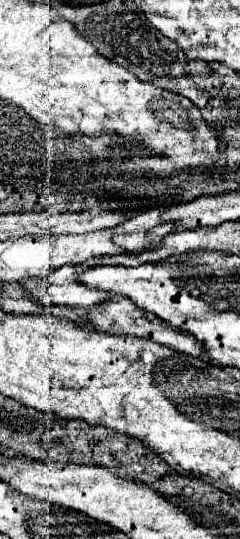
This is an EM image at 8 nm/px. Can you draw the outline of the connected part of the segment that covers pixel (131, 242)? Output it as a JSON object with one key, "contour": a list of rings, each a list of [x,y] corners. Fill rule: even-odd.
{"contour":[[[164,221],[156,225],[154,231],[150,231],[150,235],[130,233],[130,235],[118,235],[118,239],[114,241],[124,249],[124,253],[138,255],[142,251],[148,251],[150,247],[158,247],[158,243],[162,243],[162,239],[172,231],[174,231],[174,221]]]}

